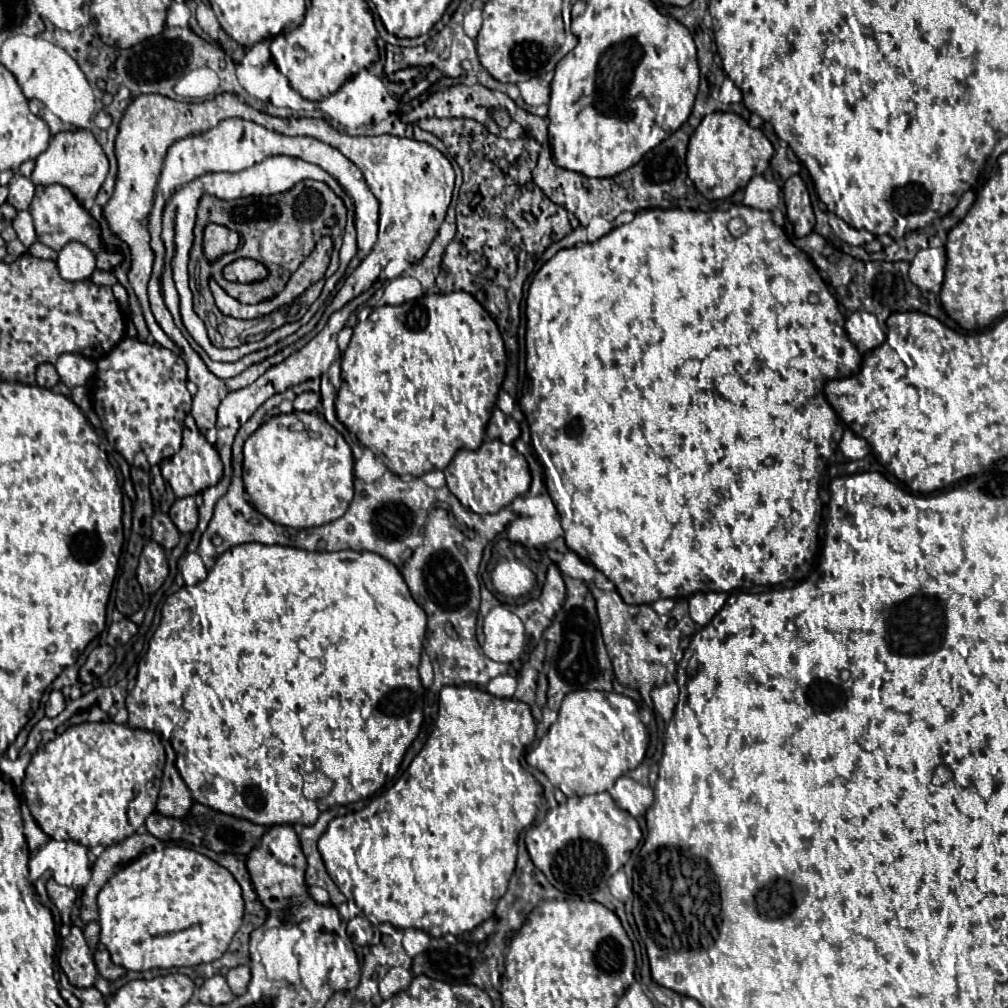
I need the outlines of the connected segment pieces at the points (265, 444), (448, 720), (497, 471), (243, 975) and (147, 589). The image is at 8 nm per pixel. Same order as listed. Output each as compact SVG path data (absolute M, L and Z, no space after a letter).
M280 413L244 443L244 487L254 509L284 527L318 527L346 513L354 495L354 457L344 437L316 413Z
M468 685L444 687L440 691L440 699L438 699L438 719L436 719L434 731L432 731L430 739L426 741L424 749L410 763L410 767L406 771L406 777L400 777L394 787L390 787L382 795L374 797L360 811L354 811L354 813L348 813L348 815L336 817L336 819L330 821L326 833L318 841L318 851L320 851L320 845L322 845L320 855L322 855L324 863L326 863L326 869L328 869L330 877L336 881L342 893L352 892L352 897L356 901L358 909L366 915L374 926L381 923L390 923L396 929L398 927L400 929L414 927L414 929L426 931L432 937L442 937L446 933L460 935L464 931L472 931L474 927L484 923L494 913L496 903L506 893L508 881L510 881L510 877L514 873L518 835L520 835L522 829L532 825L538 811L538 804L543 798L542 785L540 785L540 793L538 793L538 781L532 777L532 773L528 773L520 765L520 758L524 754L524 750L534 741L534 731L536 731L536 723L534 723L530 707L524 705L522 701L498 699L498 697L494 697L494 695L490 695L490 693L482 691L482 689L468 687Z
M484 439L482 447L478 451L462 449L456 453L452 463L444 469L448 489L460 499L464 507L468 507L474 513L496 513L502 507L510 505L514 497L526 495L530 489L530 469L522 453L516 451L516 447L504 445L498 439Z
M240 965L240 967L230 969L228 975L226 975L226 981L228 981L232 993L242 995L248 989L248 983L250 983L250 967L248 965Z
M150 541L144 547L140 561L138 561L136 577L144 595L152 595L162 587L164 579L168 577L168 561L164 557L162 547L158 547L158 543Z

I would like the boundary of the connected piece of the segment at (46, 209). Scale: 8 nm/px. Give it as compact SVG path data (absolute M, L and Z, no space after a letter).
M50 185L50 187L36 187L36 195L30 203L30 215L34 219L34 227L36 227L36 237L40 243L52 247L54 251L60 251L68 241L80 241L84 245L88 245L94 253L96 253L96 267L102 271L112 271L114 267L120 265L122 255L120 253L108 253L102 243L100 243L100 229L98 223L90 217L90 213L74 199L74 195L70 195L70 191L66 191L66 187L58 187L58 185Z

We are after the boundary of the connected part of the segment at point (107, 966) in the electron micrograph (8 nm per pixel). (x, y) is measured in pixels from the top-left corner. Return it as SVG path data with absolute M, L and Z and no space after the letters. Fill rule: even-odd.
M96 951L96 953L94 953L94 961L96 961L98 973L100 973L104 979L118 979L118 977L122 977L122 975L126 973L124 967L112 963L108 951Z

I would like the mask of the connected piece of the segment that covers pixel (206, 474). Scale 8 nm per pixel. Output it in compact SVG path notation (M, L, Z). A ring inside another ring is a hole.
M184 429L184 439L182 439L180 451L170 457L170 463L166 463L166 459L164 459L160 463L160 469L162 469L162 477L170 483L176 497L198 495L222 479L222 461L220 461L218 451L206 441L206 437L202 433L192 433L190 429Z

